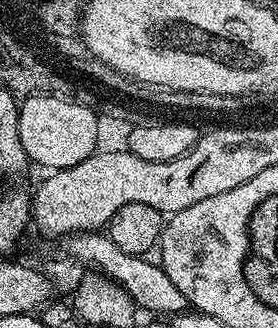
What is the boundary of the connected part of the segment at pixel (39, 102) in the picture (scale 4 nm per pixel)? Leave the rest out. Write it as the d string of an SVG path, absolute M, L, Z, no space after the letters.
M54 95L28 96L19 106L19 125L21 126L21 146L25 146L25 154L32 165L40 164L43 170L72 168L77 162L85 162L85 158L94 156L97 151L95 143L99 140L99 120L95 117L94 107L77 106L70 102L60 102Z

